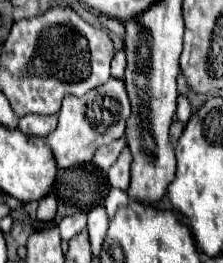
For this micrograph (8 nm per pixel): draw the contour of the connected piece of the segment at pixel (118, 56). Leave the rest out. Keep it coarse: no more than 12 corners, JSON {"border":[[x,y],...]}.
{"border":[[117,50],[111,60],[111,76],[123,80],[125,52]]}

